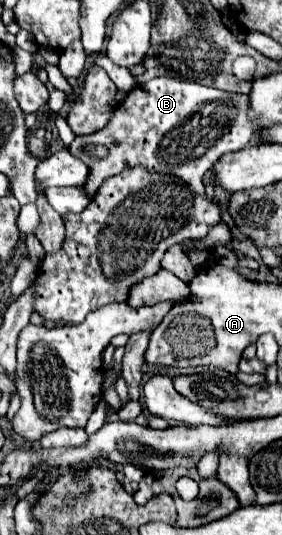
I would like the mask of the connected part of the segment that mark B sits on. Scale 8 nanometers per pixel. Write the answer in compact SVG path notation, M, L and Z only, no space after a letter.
M162 75L162 77L150 79L148 83L136 85L126 95L126 99L116 107L116 113L114 113L112 121L108 123L108 129L102 129L100 133L86 135L86 137L76 137L68 149L76 157L80 157L84 153L86 145L108 145L108 149L110 149L108 157L104 157L104 159L84 153L84 159L88 159L88 167L92 167L92 177L88 177L88 181L84 185L88 189L88 193L96 193L106 177L116 175L124 169L130 169L132 165L144 165L150 171L172 173L172 175L184 179L192 187L194 193L204 195L204 185L202 185L204 173L224 153L244 149L248 145L248 141L252 139L252 135L256 133L256 129L252 129L246 113L248 113L248 95L224 93L224 91L204 87L204 85L198 85L192 81L178 81L178 79Z

